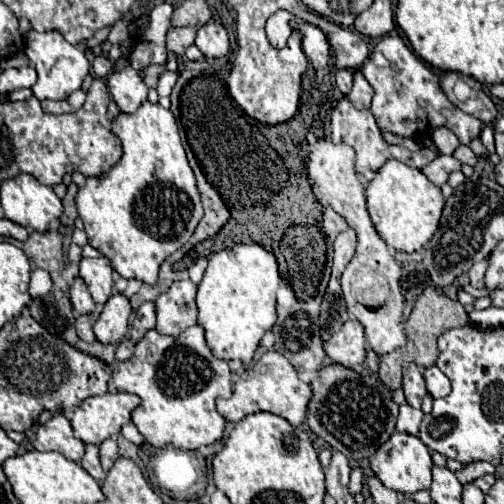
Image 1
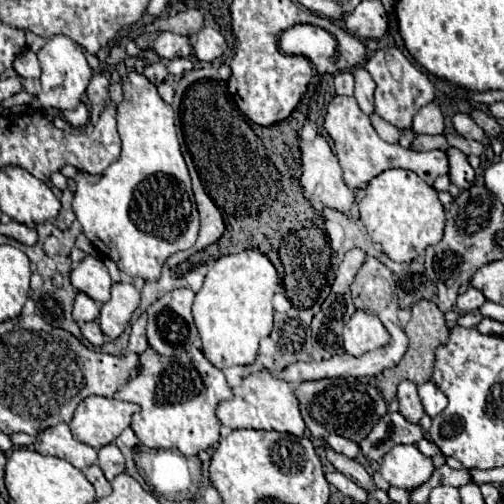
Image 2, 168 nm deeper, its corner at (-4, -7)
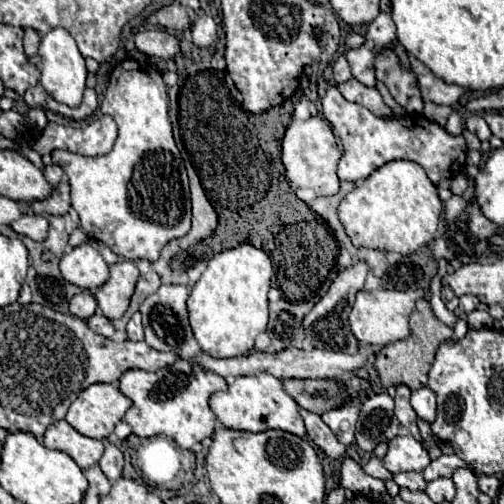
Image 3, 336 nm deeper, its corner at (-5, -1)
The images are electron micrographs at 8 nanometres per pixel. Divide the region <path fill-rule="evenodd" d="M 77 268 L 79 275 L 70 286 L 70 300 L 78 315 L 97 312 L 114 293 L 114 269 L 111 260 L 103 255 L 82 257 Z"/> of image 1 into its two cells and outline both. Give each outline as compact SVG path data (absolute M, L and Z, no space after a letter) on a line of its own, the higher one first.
M103 255L98 257L82 257L77 268L83 278L93 301L98 307L104 305L114 293L113 274L114 269L111 260Z
M80 275L75 277L70 286L70 300L78 315L91 314L98 310L98 306L93 301L91 293Z

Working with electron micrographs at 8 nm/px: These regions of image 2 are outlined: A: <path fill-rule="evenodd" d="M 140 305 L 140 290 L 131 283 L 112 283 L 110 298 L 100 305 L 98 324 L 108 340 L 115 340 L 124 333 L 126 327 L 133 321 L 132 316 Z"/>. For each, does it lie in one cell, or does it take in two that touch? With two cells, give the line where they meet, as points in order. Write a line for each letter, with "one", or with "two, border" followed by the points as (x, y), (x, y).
A: one

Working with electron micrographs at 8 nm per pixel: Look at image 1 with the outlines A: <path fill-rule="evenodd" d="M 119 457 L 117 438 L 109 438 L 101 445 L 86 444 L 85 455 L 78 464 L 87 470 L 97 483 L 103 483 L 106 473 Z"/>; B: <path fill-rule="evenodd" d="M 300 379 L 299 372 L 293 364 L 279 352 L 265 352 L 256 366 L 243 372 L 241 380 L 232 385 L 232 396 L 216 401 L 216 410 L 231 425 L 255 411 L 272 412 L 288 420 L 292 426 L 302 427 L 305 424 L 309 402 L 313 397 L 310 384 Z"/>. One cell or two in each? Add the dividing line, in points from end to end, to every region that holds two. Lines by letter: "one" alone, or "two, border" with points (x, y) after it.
A: two, border (98, 445), (99, 460), (101, 468), (105, 473)
B: one

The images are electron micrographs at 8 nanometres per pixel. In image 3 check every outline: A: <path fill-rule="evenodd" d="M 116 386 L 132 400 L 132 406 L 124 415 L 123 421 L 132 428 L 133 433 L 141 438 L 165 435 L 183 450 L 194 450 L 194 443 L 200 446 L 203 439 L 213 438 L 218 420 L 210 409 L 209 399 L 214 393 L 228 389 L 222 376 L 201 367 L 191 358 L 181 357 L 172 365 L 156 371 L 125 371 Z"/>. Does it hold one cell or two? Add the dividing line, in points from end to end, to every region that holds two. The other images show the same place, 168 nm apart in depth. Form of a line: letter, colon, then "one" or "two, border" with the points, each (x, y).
A: one

